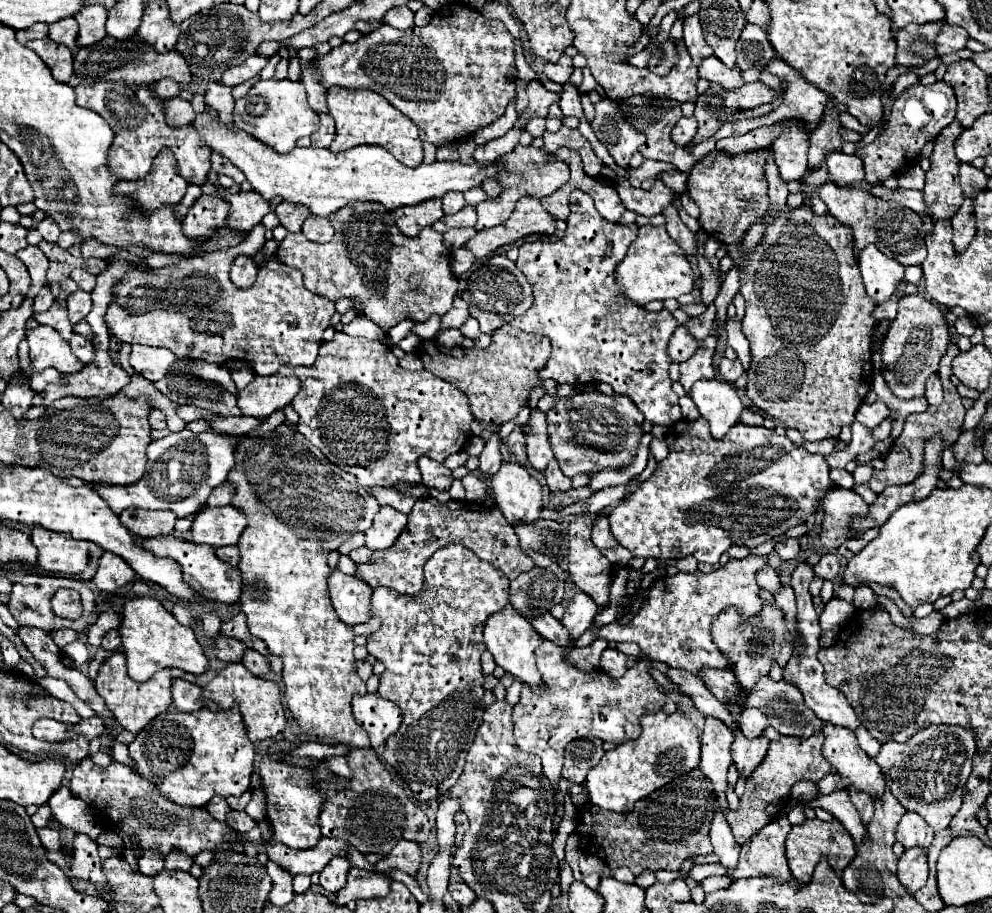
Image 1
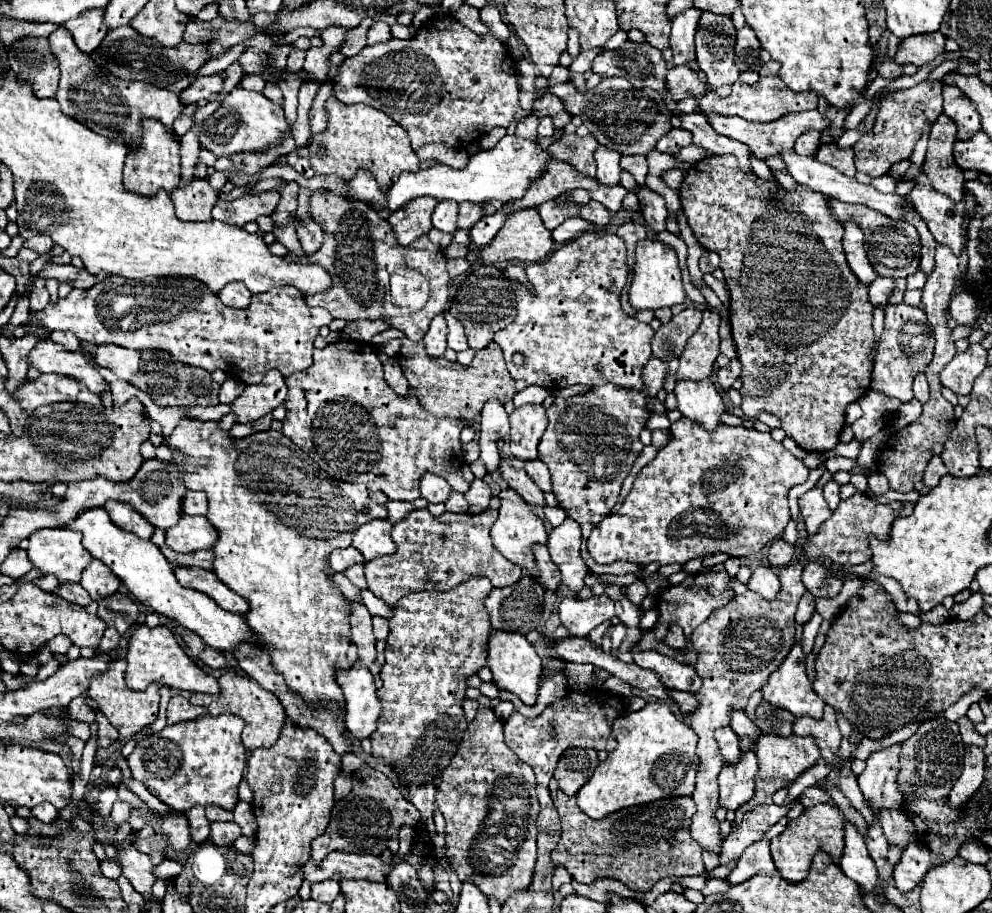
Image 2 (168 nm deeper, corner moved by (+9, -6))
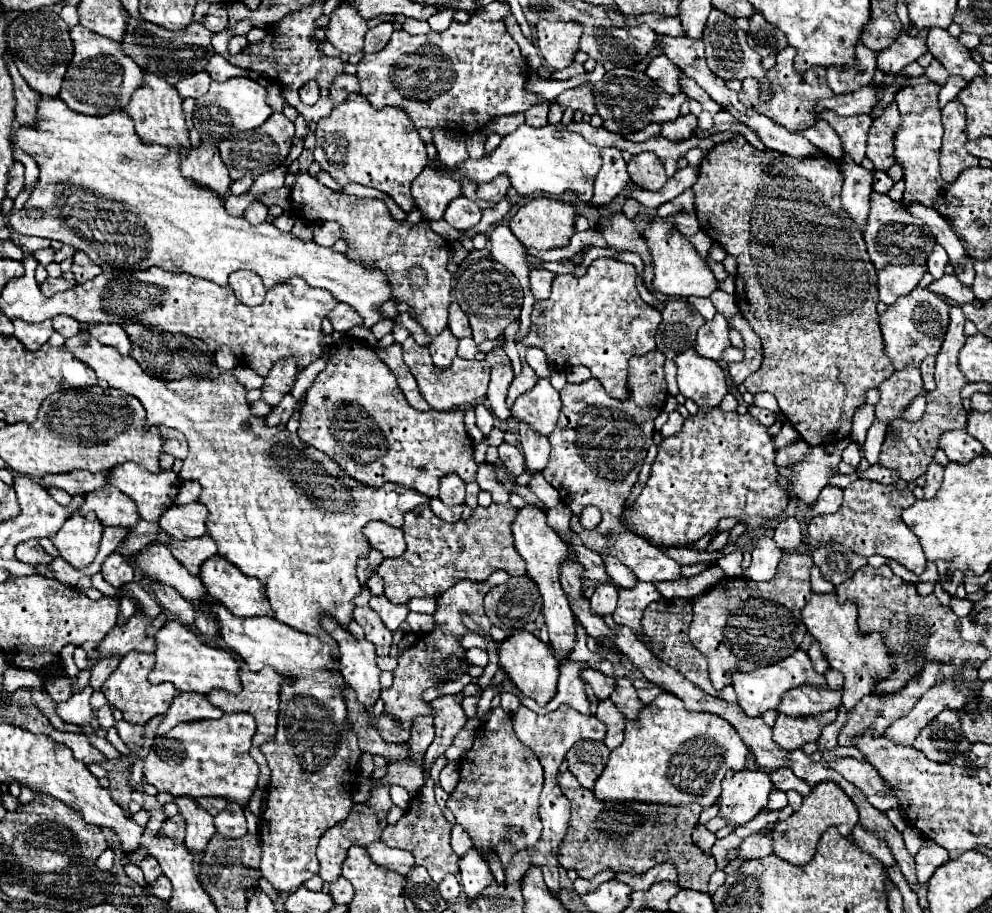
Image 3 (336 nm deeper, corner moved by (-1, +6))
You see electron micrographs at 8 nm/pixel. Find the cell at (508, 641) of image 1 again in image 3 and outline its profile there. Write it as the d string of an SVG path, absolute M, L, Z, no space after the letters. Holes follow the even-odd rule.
M516 631L500 645L500 667L508 673L512 683L530 699L534 699L538 705L546 705L556 695L556 681L558 681L558 659L552 655L550 647L542 643L536 635L528 631Z

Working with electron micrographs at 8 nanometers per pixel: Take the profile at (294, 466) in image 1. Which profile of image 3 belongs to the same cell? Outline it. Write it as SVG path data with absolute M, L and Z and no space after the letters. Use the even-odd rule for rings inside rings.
M84 331L68 339L64 347L90 365L98 379L104 379L110 387L136 397L146 409L148 425L166 425L186 435L190 451L184 459L180 479L198 481L202 485L198 501L208 509L206 529L218 545L218 555L234 563L244 575L260 579L280 623L292 625L292 629L302 633L316 635L332 647L332 653L338 655L336 641L324 633L318 619L320 615L330 613L342 627L348 627L352 619L352 599L362 591L356 577L356 563L368 551L362 527L370 521L384 521L388 525L402 527L404 513L420 505L428 507L430 499L410 487L394 483L372 489L362 487L346 475L338 477L338 465L326 455L322 457L320 451L306 447L296 433L290 433L284 425L270 427L264 423L264 417L252 415L246 389L230 371L222 371L216 379L182 377L176 381L164 381L150 377L132 357L124 357L116 349L100 345Z

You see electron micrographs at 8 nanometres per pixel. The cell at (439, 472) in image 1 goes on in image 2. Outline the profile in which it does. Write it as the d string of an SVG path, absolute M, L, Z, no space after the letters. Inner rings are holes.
M426 473L420 479L420 493L428 503L444 503L448 499L450 485L442 477Z

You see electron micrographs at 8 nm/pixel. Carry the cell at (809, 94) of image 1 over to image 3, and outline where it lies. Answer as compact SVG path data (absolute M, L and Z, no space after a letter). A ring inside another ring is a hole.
M818 119L818 123L814 127L808 127L804 131L804 137L818 147L820 151L824 151L828 157L832 159L842 159L844 157L844 147L840 143L840 137L836 135L836 131L832 131L832 127L828 123L824 123L822 119Z

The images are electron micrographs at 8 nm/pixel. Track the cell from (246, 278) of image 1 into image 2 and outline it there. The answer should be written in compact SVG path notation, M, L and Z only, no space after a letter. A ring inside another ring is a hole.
M232 281L228 285L222 287L222 291L218 293L220 301L228 307L248 307L250 305L250 297L252 293L246 289L244 283L238 283L238 281Z

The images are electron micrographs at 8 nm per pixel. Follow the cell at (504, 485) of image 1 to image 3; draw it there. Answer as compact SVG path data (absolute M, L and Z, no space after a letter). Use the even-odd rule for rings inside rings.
M526 505L524 509L518 511L512 523L512 531L514 531L514 543L518 547L518 553L526 561L526 573L538 585L538 591L542 595L542 615L550 637L548 645L556 651L560 661L566 661L570 659L570 653L576 645L576 619L574 619L574 613L570 611L568 599L558 579L562 563L568 561L568 545L560 539L560 535L552 527L548 527L546 513L536 505Z

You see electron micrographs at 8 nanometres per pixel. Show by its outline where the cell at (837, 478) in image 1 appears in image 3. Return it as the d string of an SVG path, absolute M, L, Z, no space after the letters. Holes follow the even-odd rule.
M824 487L820 491L820 499L816 499L816 503L812 507L808 507L806 511L806 523L810 523L810 519L814 519L816 515L828 515L828 513L836 513L842 505L842 489L838 487Z

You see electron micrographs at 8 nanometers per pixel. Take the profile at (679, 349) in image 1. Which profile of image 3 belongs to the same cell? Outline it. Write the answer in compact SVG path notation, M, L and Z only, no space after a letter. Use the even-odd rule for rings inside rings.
M658 349L630 359L628 387L632 397L628 401L608 397L596 379L588 379L578 385L568 383L560 391L560 419L556 429L550 433L552 453L548 467L542 471L546 481L560 493L562 503L568 505L574 515L580 515L586 505L596 505L602 511L602 521L596 529L588 531L582 527L572 527L582 543L596 553L612 553L634 571L638 581L650 583L680 579L680 565L650 545L646 539L632 533L622 523L622 513L632 487L638 483L638 473L648 447L652 445L654 419L664 409L668 397L662 371L664 361L666 357L660 355Z

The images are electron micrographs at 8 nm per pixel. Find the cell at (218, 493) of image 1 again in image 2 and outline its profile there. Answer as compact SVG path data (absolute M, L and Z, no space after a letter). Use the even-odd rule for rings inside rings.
M188 491L182 503L182 511L186 515L206 515L208 511L208 499L202 491Z

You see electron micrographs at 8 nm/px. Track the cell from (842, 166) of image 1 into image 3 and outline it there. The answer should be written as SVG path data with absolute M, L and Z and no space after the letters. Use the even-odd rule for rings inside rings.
M822 111L818 117L828 121L834 127L834 131L840 135L840 139L844 143L844 151L856 163L862 163L862 159L866 157L866 137L868 137L872 119L868 115L840 117L834 111Z

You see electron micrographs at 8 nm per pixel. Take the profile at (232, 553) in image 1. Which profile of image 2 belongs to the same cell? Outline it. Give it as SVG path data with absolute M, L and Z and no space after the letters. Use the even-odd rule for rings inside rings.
M162 547L162 553L166 559L174 565L184 565L184 567L202 567L202 569L212 569L214 563L214 551L194 551L194 553L176 553L170 551L170 547Z

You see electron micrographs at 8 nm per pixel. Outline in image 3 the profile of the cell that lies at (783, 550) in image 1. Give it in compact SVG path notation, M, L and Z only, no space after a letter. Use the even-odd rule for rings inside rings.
M784 517L774 527L774 541L782 551L792 551L802 543L802 529L796 517Z

